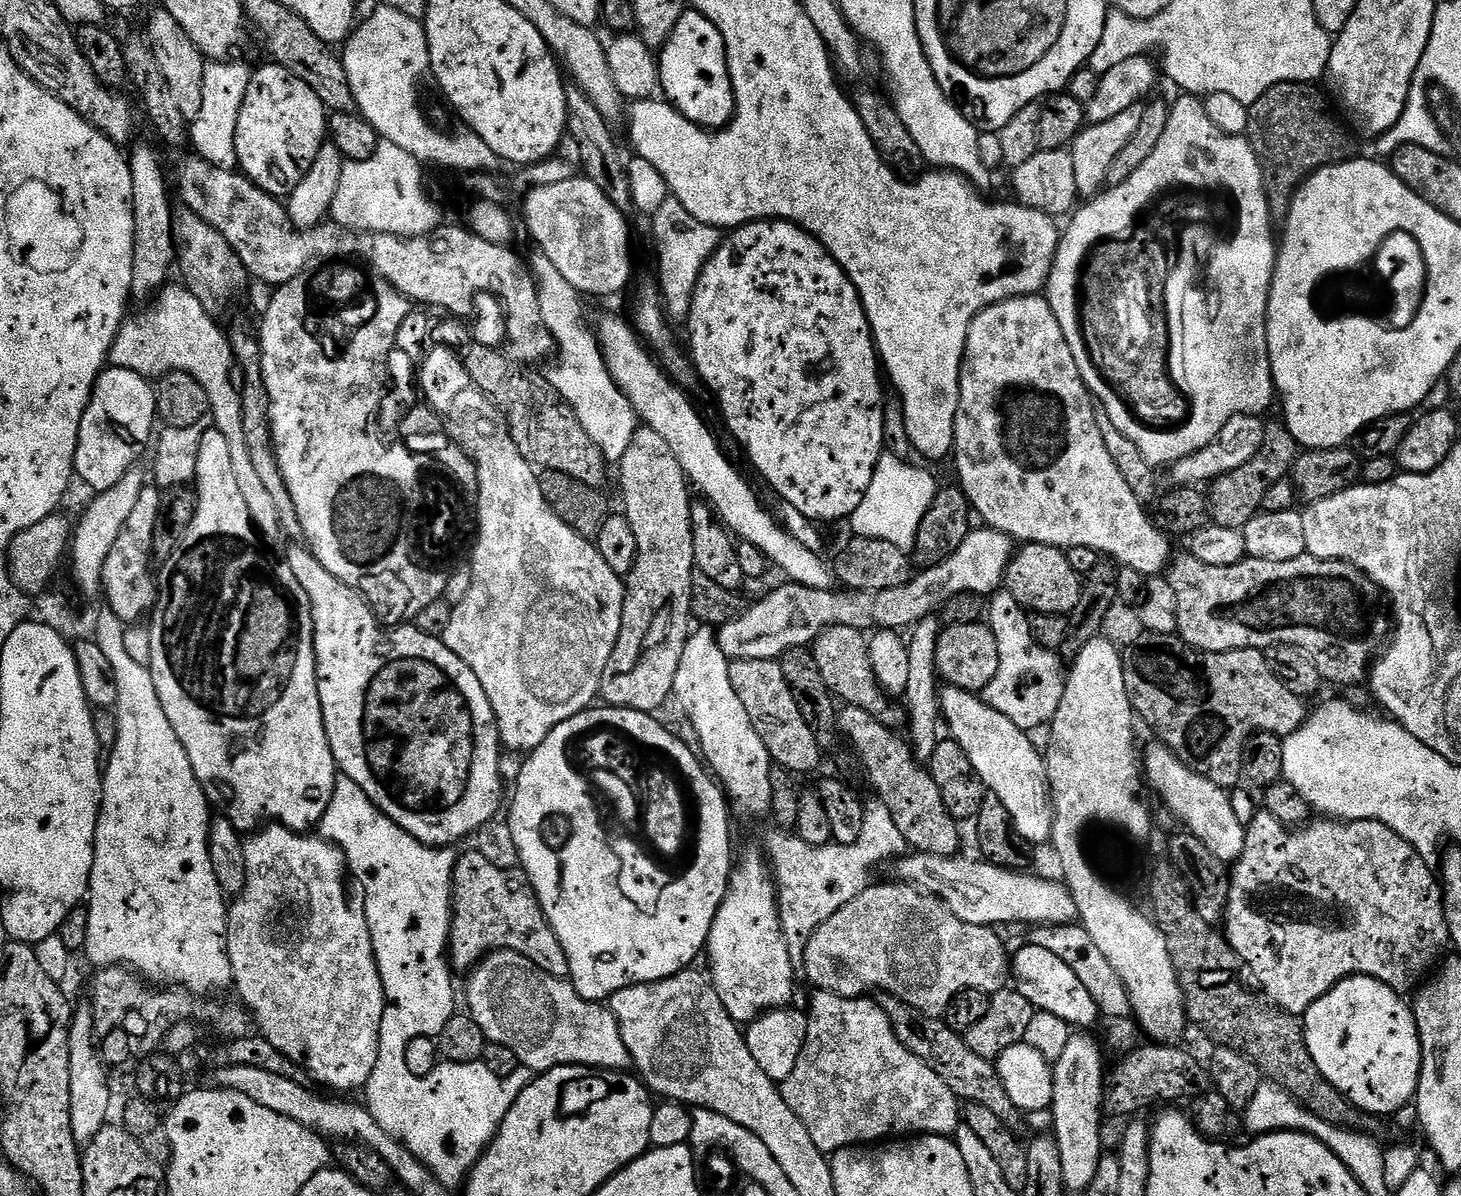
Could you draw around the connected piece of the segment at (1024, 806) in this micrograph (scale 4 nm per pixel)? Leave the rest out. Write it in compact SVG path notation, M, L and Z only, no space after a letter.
M944 686L938 692L940 715L943 723L948 723L947 735L956 741L962 750L966 750L966 758L970 758L970 766L978 770L978 778L982 778L985 789L1006 806L1012 824L1018 830L1023 840L1029 845L1047 845L1052 836L1052 794L1048 786L1048 767L1044 765L1041 749L1032 745L1032 740L1025 729L1014 726L1006 714L998 714L979 695L967 692L961 688Z

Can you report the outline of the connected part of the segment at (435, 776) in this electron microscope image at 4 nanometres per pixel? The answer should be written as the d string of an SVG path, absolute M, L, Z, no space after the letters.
M292 546L286 555L286 563L290 570L294 570L294 578L302 590L306 590L306 598L310 598L312 607L312 629L314 630L314 650L316 651L316 681L318 682L318 698L322 702L322 718L326 726L326 738L330 742L330 750L336 759L337 769L343 775L349 776L358 787L374 802L374 806L382 814L386 814L406 834L413 836L418 842L429 844L432 848L446 848L459 845L459 840L464 840L475 834L484 823L497 819L500 808L500 799L504 796L504 780L500 777L500 732L496 728L496 715L490 706L490 698L486 698L486 690L482 690L482 682L454 650L450 650L439 636L422 634L414 626L381 626L368 601L346 586L334 574L330 574L314 558L314 554L304 546Z

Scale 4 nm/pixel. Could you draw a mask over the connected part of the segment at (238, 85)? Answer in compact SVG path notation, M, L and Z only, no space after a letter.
M212 62L204 70L204 87L198 97L200 113L190 124L190 138L196 143L195 151L205 158L228 156L232 147L238 144L240 111L244 105L244 95L252 81L253 69L233 62Z

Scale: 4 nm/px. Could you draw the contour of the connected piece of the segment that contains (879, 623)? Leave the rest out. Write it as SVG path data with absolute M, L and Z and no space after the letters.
M985 526L969 531L962 546L958 546L958 550L954 554L950 554L950 558L938 562L932 568L917 571L902 586L894 586L890 590L878 590L877 592L839 590L840 592L836 592L837 590L832 588L814 590L810 586L784 582L767 596L752 602L756 604L749 603L744 611L730 622L719 625L720 649L729 661L779 660L785 652L789 652L792 648L809 647L812 641L817 640L830 626L850 626L861 630L911 630L926 616L931 616L937 610L943 609L944 603L958 594L969 592L975 596L991 597L992 593L1003 585L1004 574L1008 570L1008 564L1012 561L1013 555L1012 537L995 532L993 528Z

